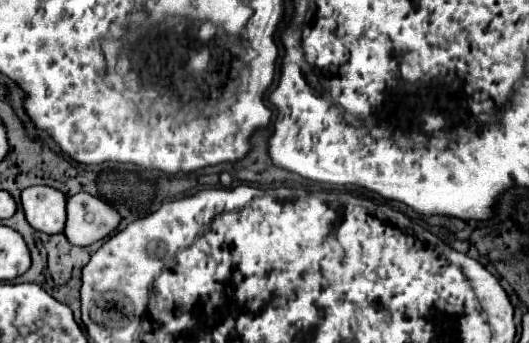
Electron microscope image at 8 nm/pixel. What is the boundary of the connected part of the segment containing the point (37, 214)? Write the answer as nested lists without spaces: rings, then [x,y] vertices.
[[[27,187],[21,191],[21,205],[23,205],[23,213],[27,223],[43,233],[61,233],[65,227],[65,195],[53,187]]]

